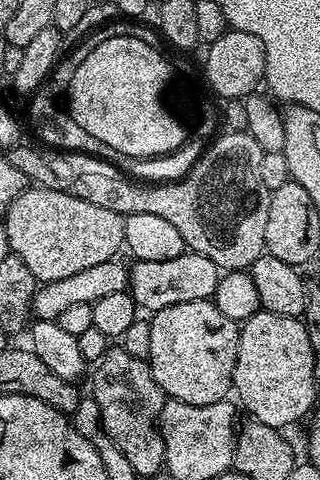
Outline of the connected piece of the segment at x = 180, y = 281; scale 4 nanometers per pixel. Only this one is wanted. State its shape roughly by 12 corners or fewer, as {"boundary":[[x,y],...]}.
{"boundary":[[212,259],[134,261],[128,291],[139,310],[211,300]]}

